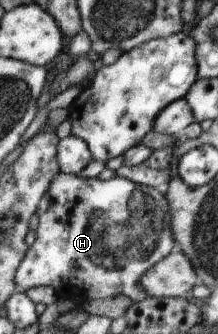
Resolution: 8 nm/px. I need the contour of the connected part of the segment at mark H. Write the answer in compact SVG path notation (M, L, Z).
M60 172L50 184L50 190L37 210L39 224L36 238L18 268L18 290L27 293L34 287L51 286L66 299L80 296L88 300L106 300L113 296L128 296L142 302L148 296L142 287L146 270L168 256L176 242L172 234L172 214L163 190L139 187L130 178L114 177L110 180L84 178Z

